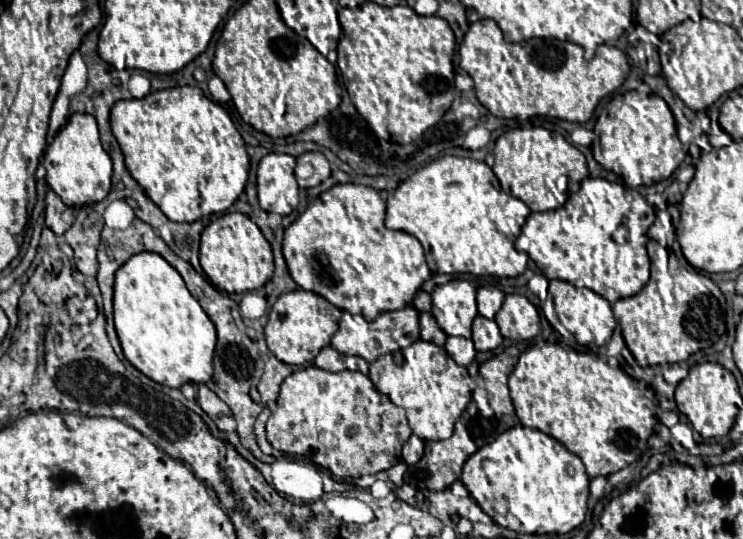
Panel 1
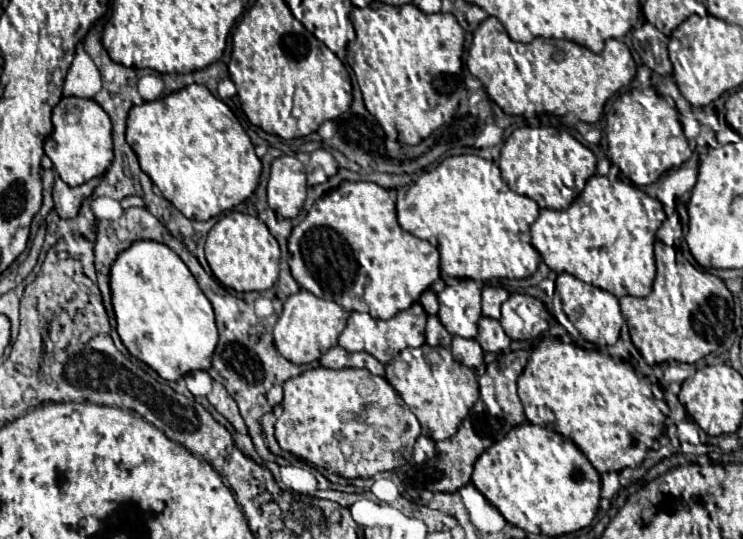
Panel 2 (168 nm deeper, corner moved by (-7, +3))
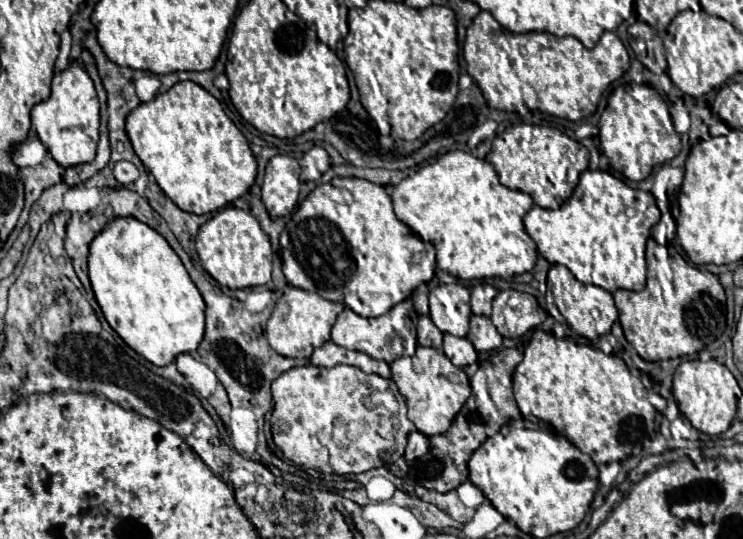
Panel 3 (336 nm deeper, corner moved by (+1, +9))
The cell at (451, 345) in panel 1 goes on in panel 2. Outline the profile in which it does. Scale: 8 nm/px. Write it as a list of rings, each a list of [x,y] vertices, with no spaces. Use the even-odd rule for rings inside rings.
[[[454,337],[452,347],[450,347],[454,359],[470,369],[480,369],[484,365],[484,351],[476,343],[476,339],[464,339],[464,337]]]

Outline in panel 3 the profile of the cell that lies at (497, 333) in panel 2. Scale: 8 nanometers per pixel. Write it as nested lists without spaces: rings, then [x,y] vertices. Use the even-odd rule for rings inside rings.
[[[484,315],[470,317],[468,339],[476,347],[476,351],[494,351],[502,347],[502,335],[496,331],[490,317],[484,317]]]

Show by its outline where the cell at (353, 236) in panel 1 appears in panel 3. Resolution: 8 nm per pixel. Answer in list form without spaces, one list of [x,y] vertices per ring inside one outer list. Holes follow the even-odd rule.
[[[336,177],[330,185],[334,187],[330,191],[338,189],[338,193],[326,193],[323,184],[316,187],[292,215],[292,223],[282,231],[280,247],[284,275],[290,285],[314,291],[328,301],[344,303],[362,317],[384,315],[396,303],[408,299],[420,283],[432,279],[436,269],[436,251],[430,243],[424,243],[412,233],[412,229],[398,221],[385,186],[356,177]]]

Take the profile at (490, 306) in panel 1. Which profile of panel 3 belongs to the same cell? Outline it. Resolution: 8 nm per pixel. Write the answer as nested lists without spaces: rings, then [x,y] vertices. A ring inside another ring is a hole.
[[[478,283],[472,287],[472,299],[470,299],[470,307],[474,315],[490,315],[492,309],[492,299],[496,297],[496,289],[488,283]]]

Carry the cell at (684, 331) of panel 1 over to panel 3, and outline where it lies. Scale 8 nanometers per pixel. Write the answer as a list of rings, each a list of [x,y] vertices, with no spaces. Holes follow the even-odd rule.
[[[652,237],[647,241],[645,257],[646,287],[642,291],[618,289],[614,293],[618,322],[639,356],[646,361],[676,359],[698,353],[716,341],[726,327],[726,295],[718,277],[684,261],[673,247],[659,245]]]

